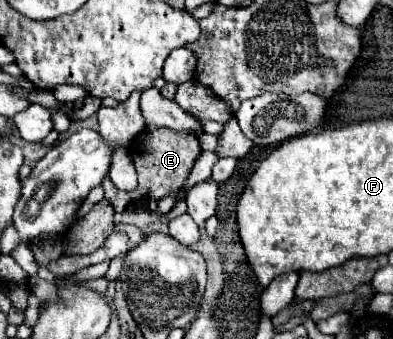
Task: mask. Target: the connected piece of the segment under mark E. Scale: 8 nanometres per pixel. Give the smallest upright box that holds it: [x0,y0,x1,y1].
[102,129,202,211]

